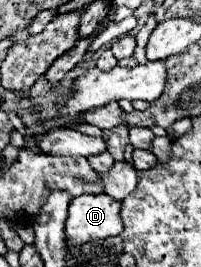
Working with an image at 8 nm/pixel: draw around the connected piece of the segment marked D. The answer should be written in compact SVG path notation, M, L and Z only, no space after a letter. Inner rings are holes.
M83 193L69 203L69 217L65 225L67 239L87 243L91 239L105 239L123 231L121 201L105 193Z

